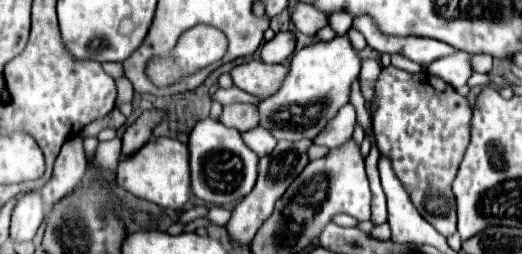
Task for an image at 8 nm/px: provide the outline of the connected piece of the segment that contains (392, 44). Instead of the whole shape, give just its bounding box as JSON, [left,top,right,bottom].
[353,16,457,64]

